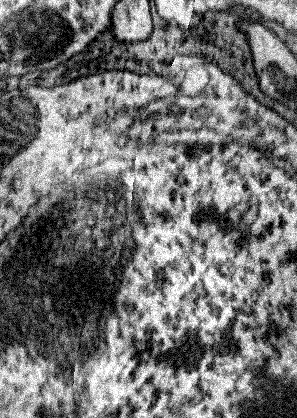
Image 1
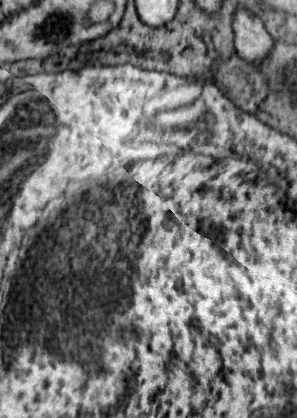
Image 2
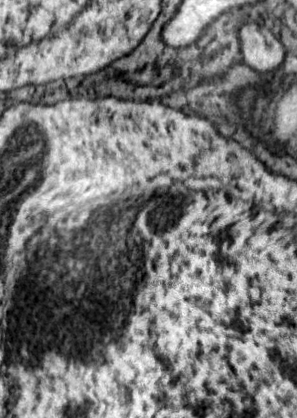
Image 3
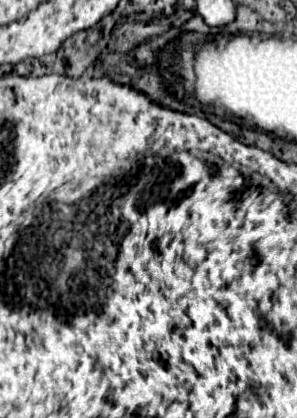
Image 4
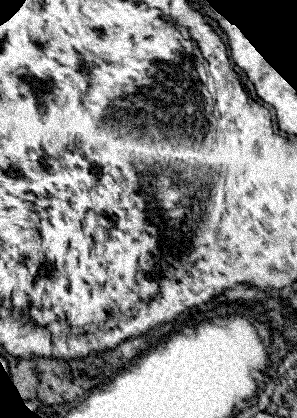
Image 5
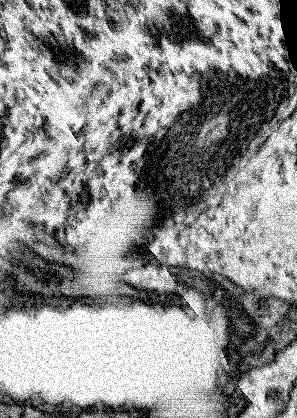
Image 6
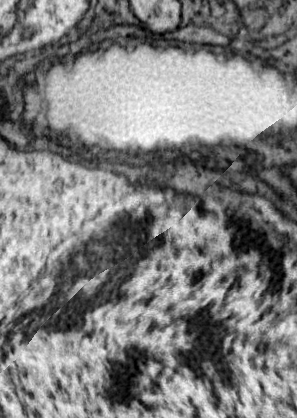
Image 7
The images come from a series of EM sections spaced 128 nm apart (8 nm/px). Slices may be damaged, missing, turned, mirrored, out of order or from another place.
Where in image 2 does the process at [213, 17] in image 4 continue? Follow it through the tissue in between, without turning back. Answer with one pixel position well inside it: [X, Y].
[252, 42]

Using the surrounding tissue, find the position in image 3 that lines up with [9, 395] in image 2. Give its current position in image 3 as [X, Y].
[15, 409]

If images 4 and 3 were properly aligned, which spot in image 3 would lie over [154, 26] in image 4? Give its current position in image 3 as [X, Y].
[178, 55]

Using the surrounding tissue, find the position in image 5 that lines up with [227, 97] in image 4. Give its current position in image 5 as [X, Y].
[172, 374]

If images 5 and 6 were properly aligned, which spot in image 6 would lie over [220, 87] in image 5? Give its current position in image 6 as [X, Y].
[296, 128]

